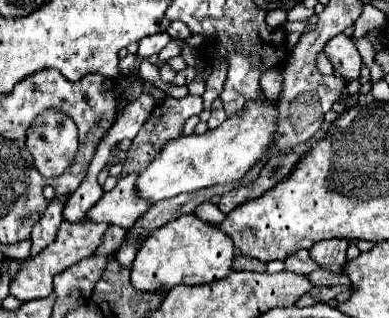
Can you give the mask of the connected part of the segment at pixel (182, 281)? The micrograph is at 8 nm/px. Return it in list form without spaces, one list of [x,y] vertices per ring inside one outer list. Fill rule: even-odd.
[[[190,213],[190,215],[182,215],[182,217],[162,225],[158,231],[154,231],[154,235],[150,235],[150,239],[146,239],[140,245],[136,259],[130,267],[130,283],[134,289],[150,291],[150,293],[154,293],[154,291],[168,293],[176,285],[204,285],[204,283],[224,279],[230,273],[232,259],[234,259],[232,239],[226,237],[226,233],[220,233],[218,227],[208,225],[208,223],[200,221],[194,213]]]

